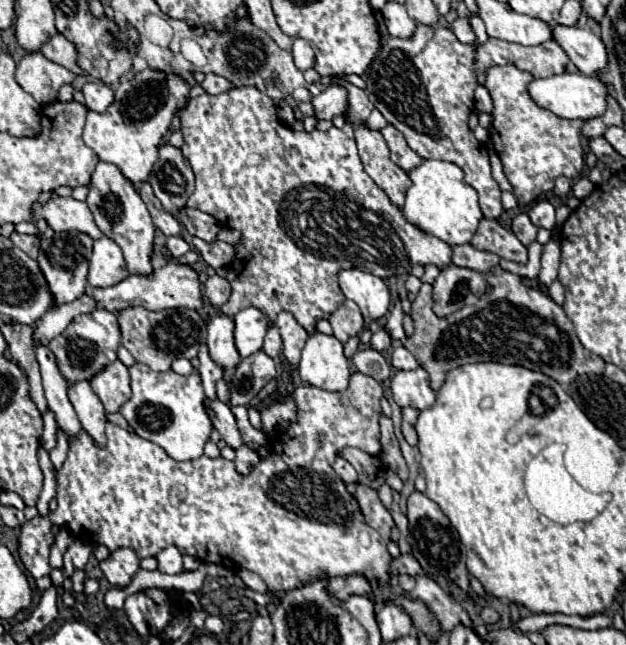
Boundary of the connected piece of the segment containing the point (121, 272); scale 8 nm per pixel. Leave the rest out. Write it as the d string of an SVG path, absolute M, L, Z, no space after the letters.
M96 239L92 257L90 257L90 271L88 271L88 285L92 287L112 287L128 277L128 269L120 247L108 239Z

